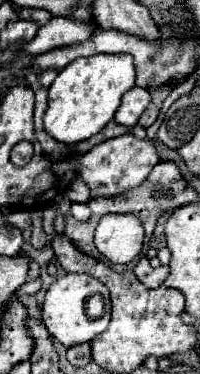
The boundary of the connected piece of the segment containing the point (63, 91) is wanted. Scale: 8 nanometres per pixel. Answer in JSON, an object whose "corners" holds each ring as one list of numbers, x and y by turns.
{"corners":[[95,55,87,63,69,63,49,87,43,129,55,141,75,145,99,133,115,115,123,93,135,85,135,67,131,55]]}

